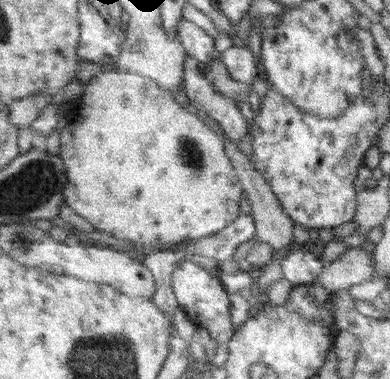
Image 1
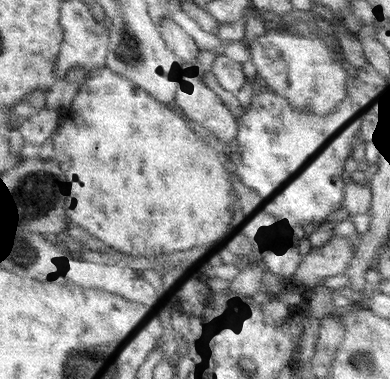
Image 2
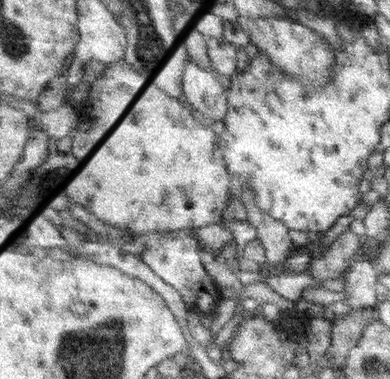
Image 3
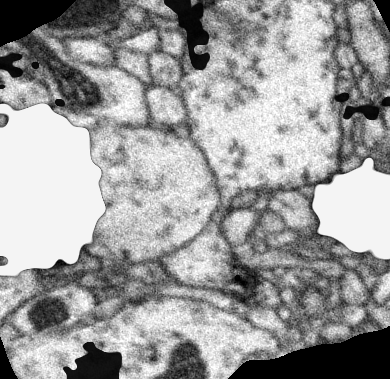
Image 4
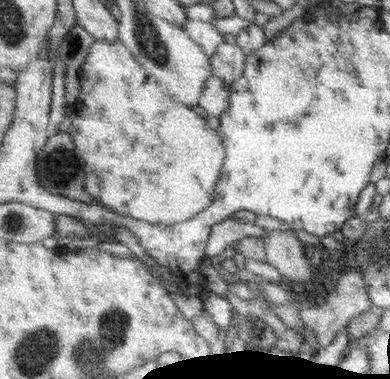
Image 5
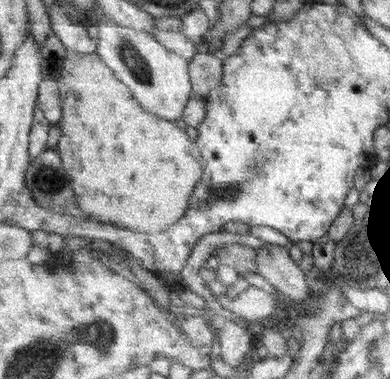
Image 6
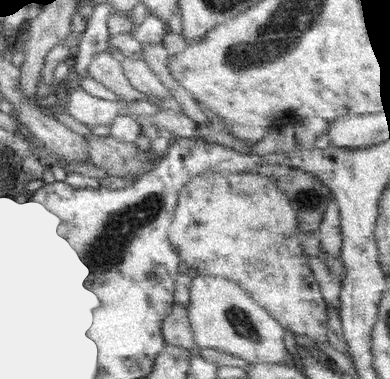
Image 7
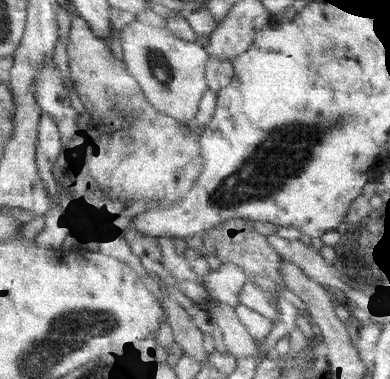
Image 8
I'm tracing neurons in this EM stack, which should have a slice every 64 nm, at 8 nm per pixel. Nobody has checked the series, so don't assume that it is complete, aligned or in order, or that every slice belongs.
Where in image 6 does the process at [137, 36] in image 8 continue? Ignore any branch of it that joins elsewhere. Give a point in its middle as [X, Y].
[162, 83]

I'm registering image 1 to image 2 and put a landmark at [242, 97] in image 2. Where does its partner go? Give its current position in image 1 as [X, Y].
[248, 87]

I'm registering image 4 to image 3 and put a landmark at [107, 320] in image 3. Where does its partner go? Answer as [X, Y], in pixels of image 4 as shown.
[179, 351]

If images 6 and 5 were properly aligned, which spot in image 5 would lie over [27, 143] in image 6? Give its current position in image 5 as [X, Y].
[45, 125]

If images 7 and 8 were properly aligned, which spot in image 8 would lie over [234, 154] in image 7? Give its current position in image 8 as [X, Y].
[131, 230]

